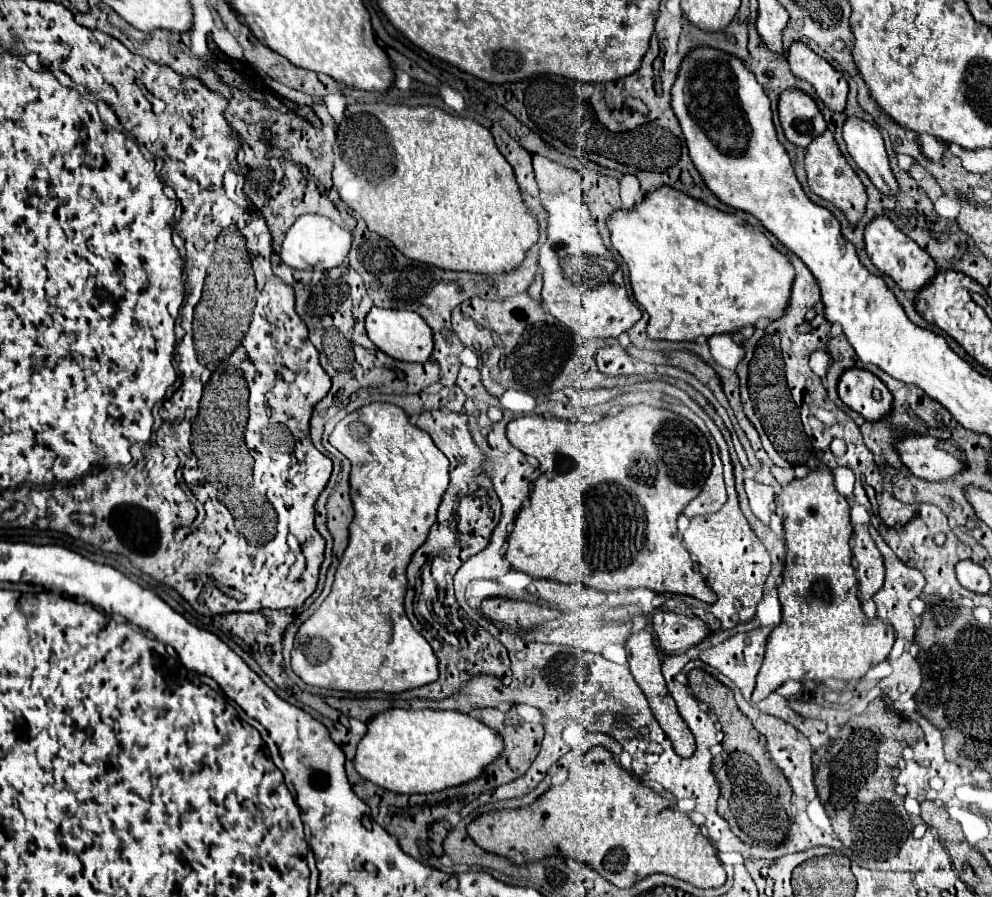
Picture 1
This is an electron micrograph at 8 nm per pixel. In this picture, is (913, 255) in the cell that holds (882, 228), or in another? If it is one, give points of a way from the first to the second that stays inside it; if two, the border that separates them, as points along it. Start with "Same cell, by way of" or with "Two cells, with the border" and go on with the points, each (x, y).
Same cell, by way of (895, 241), (904, 249), (915, 248)

